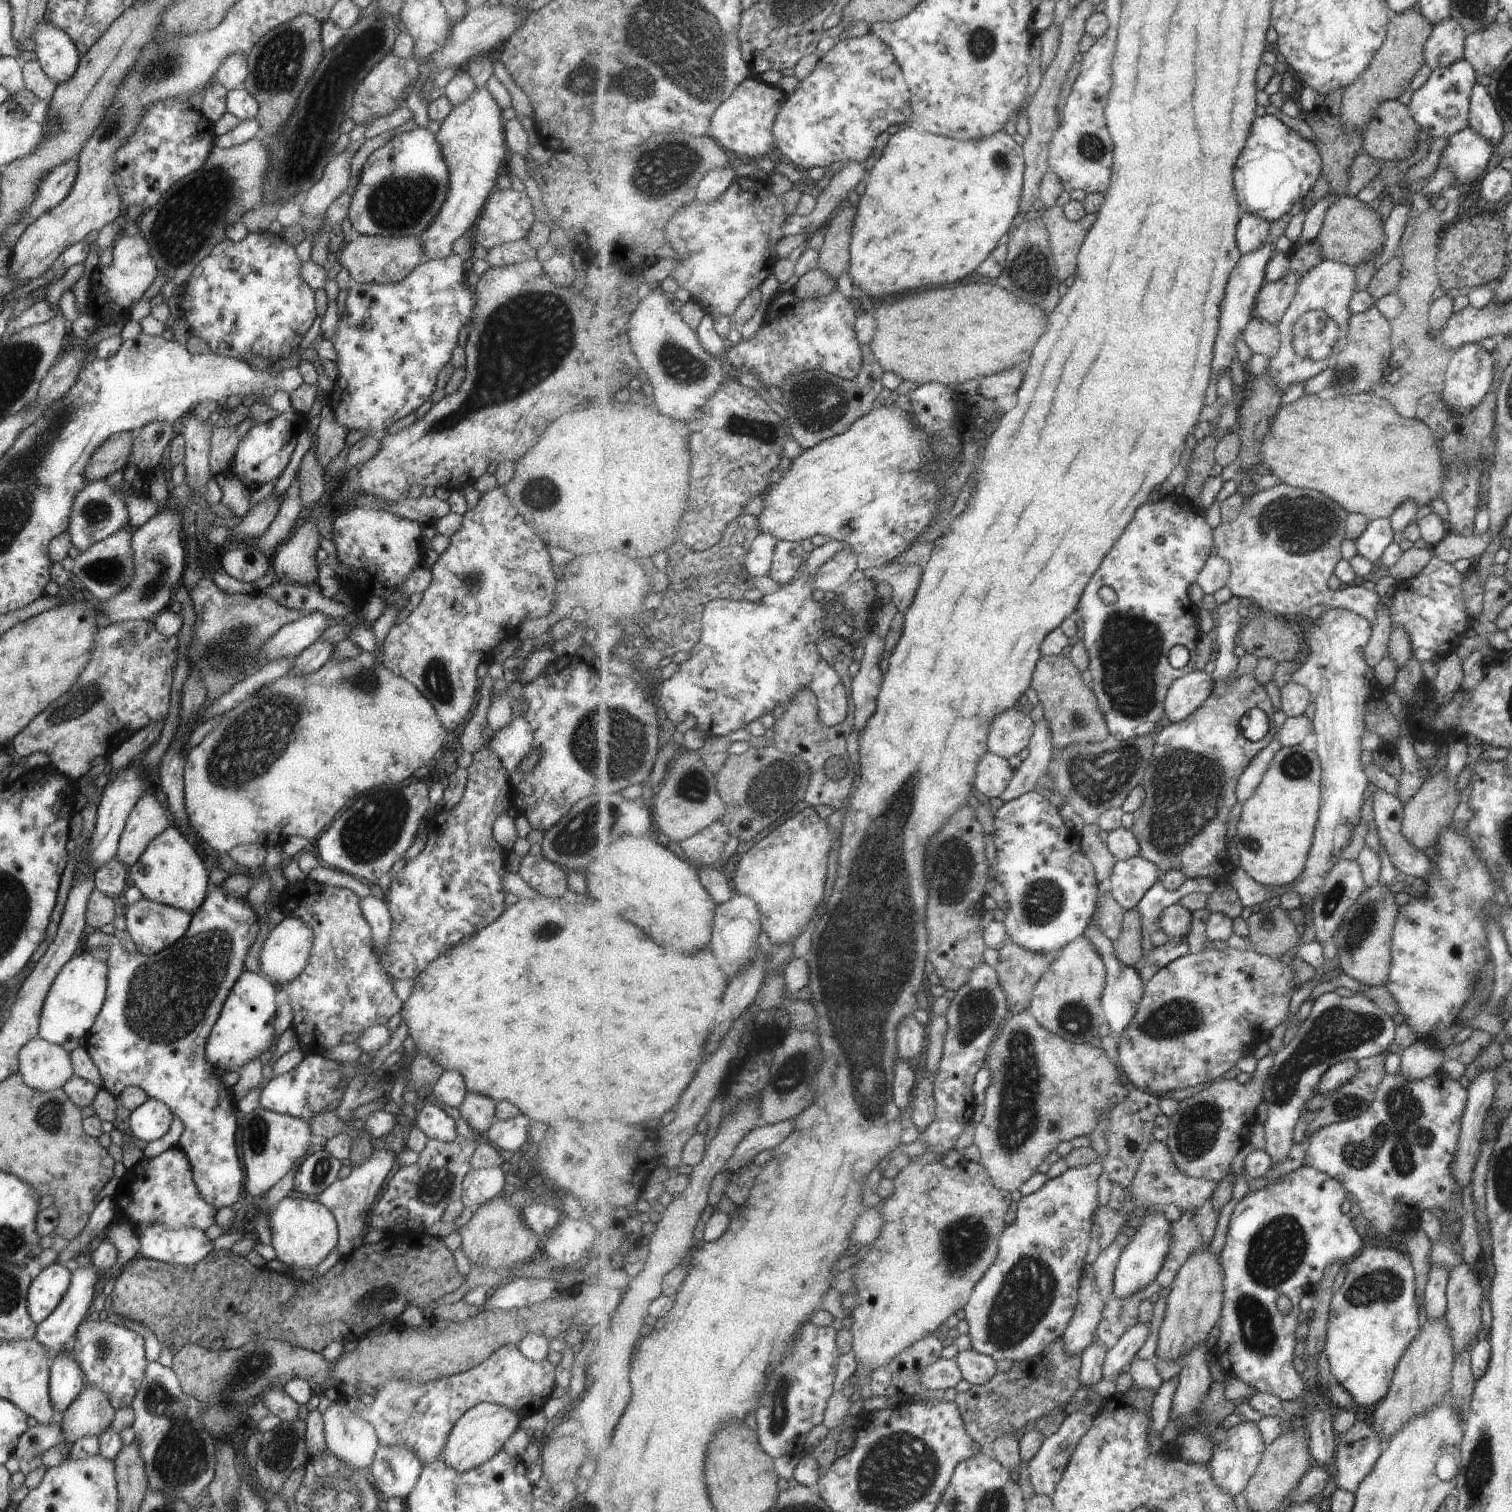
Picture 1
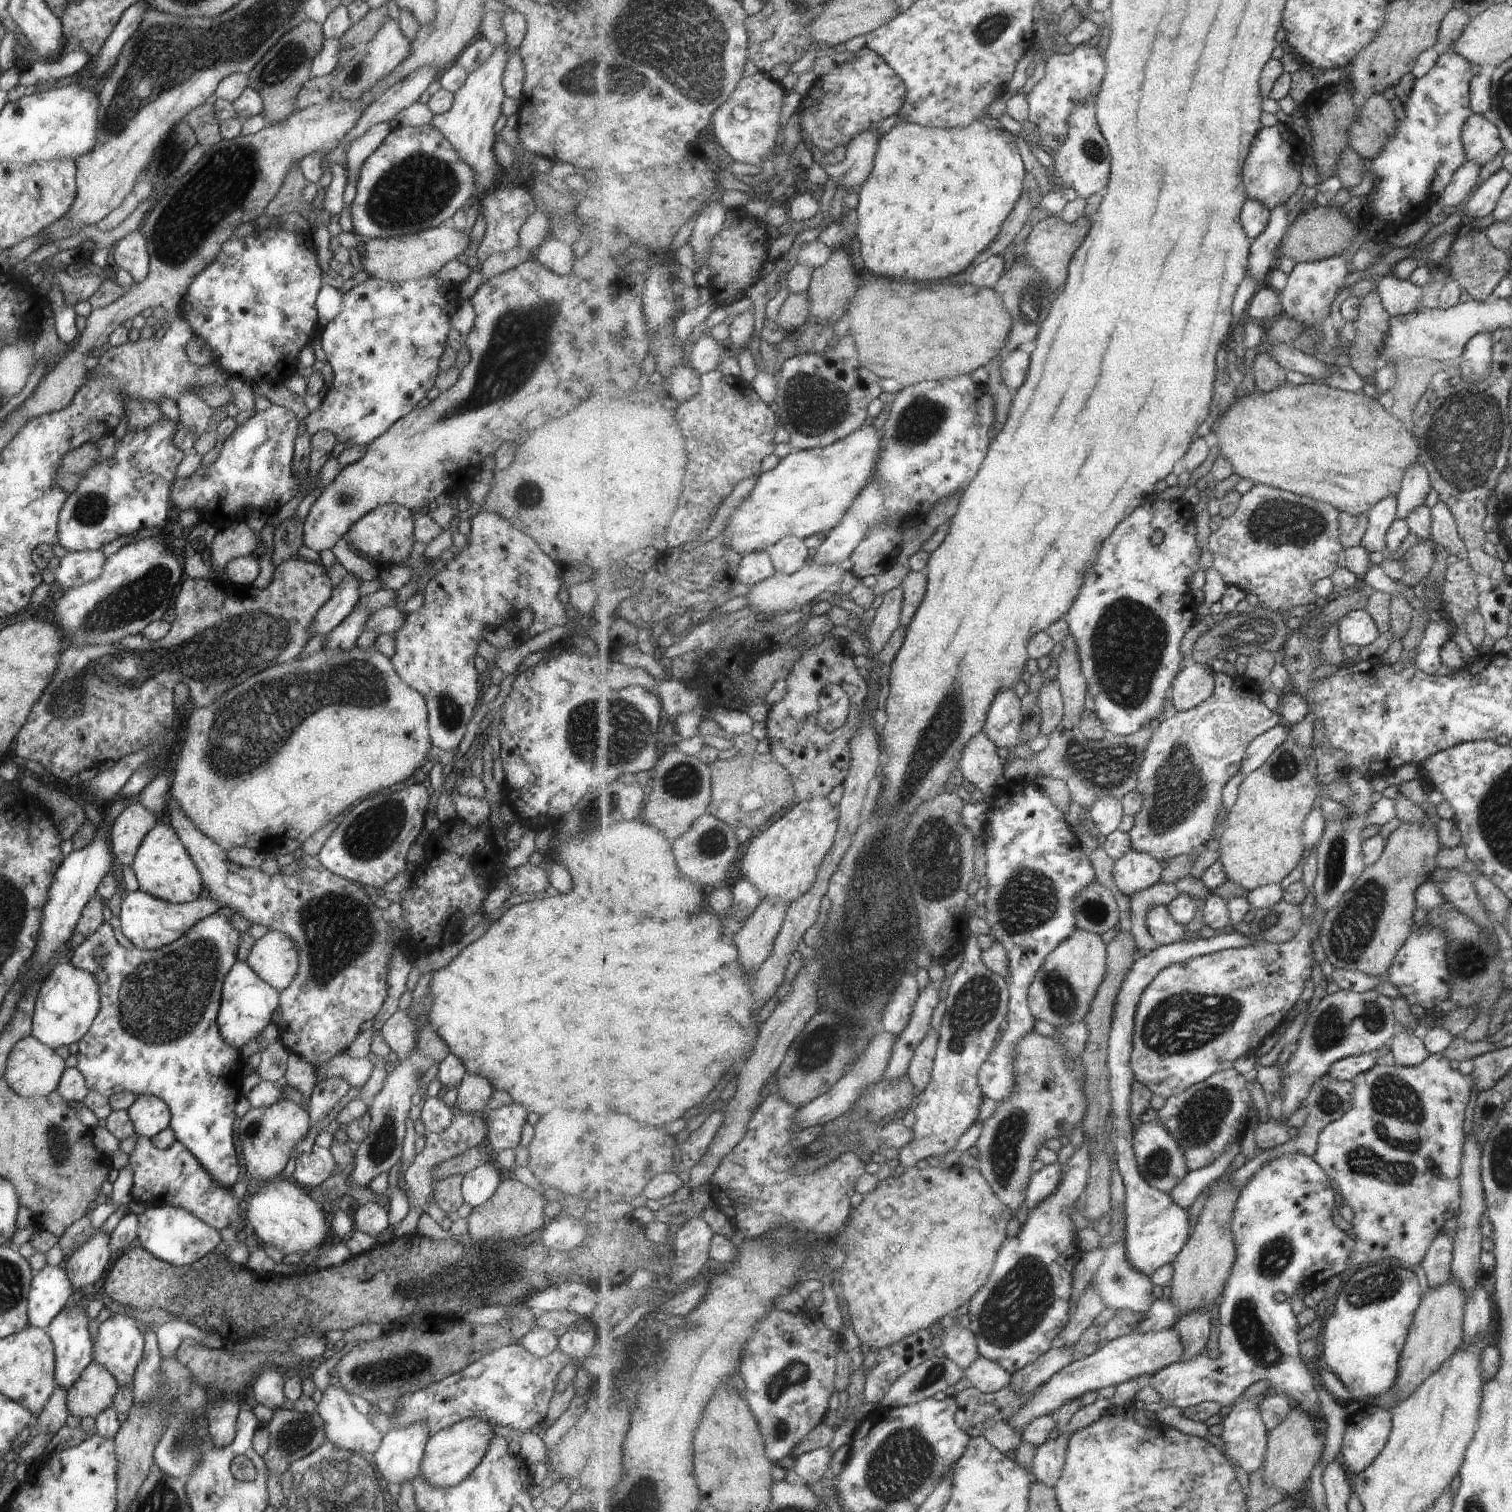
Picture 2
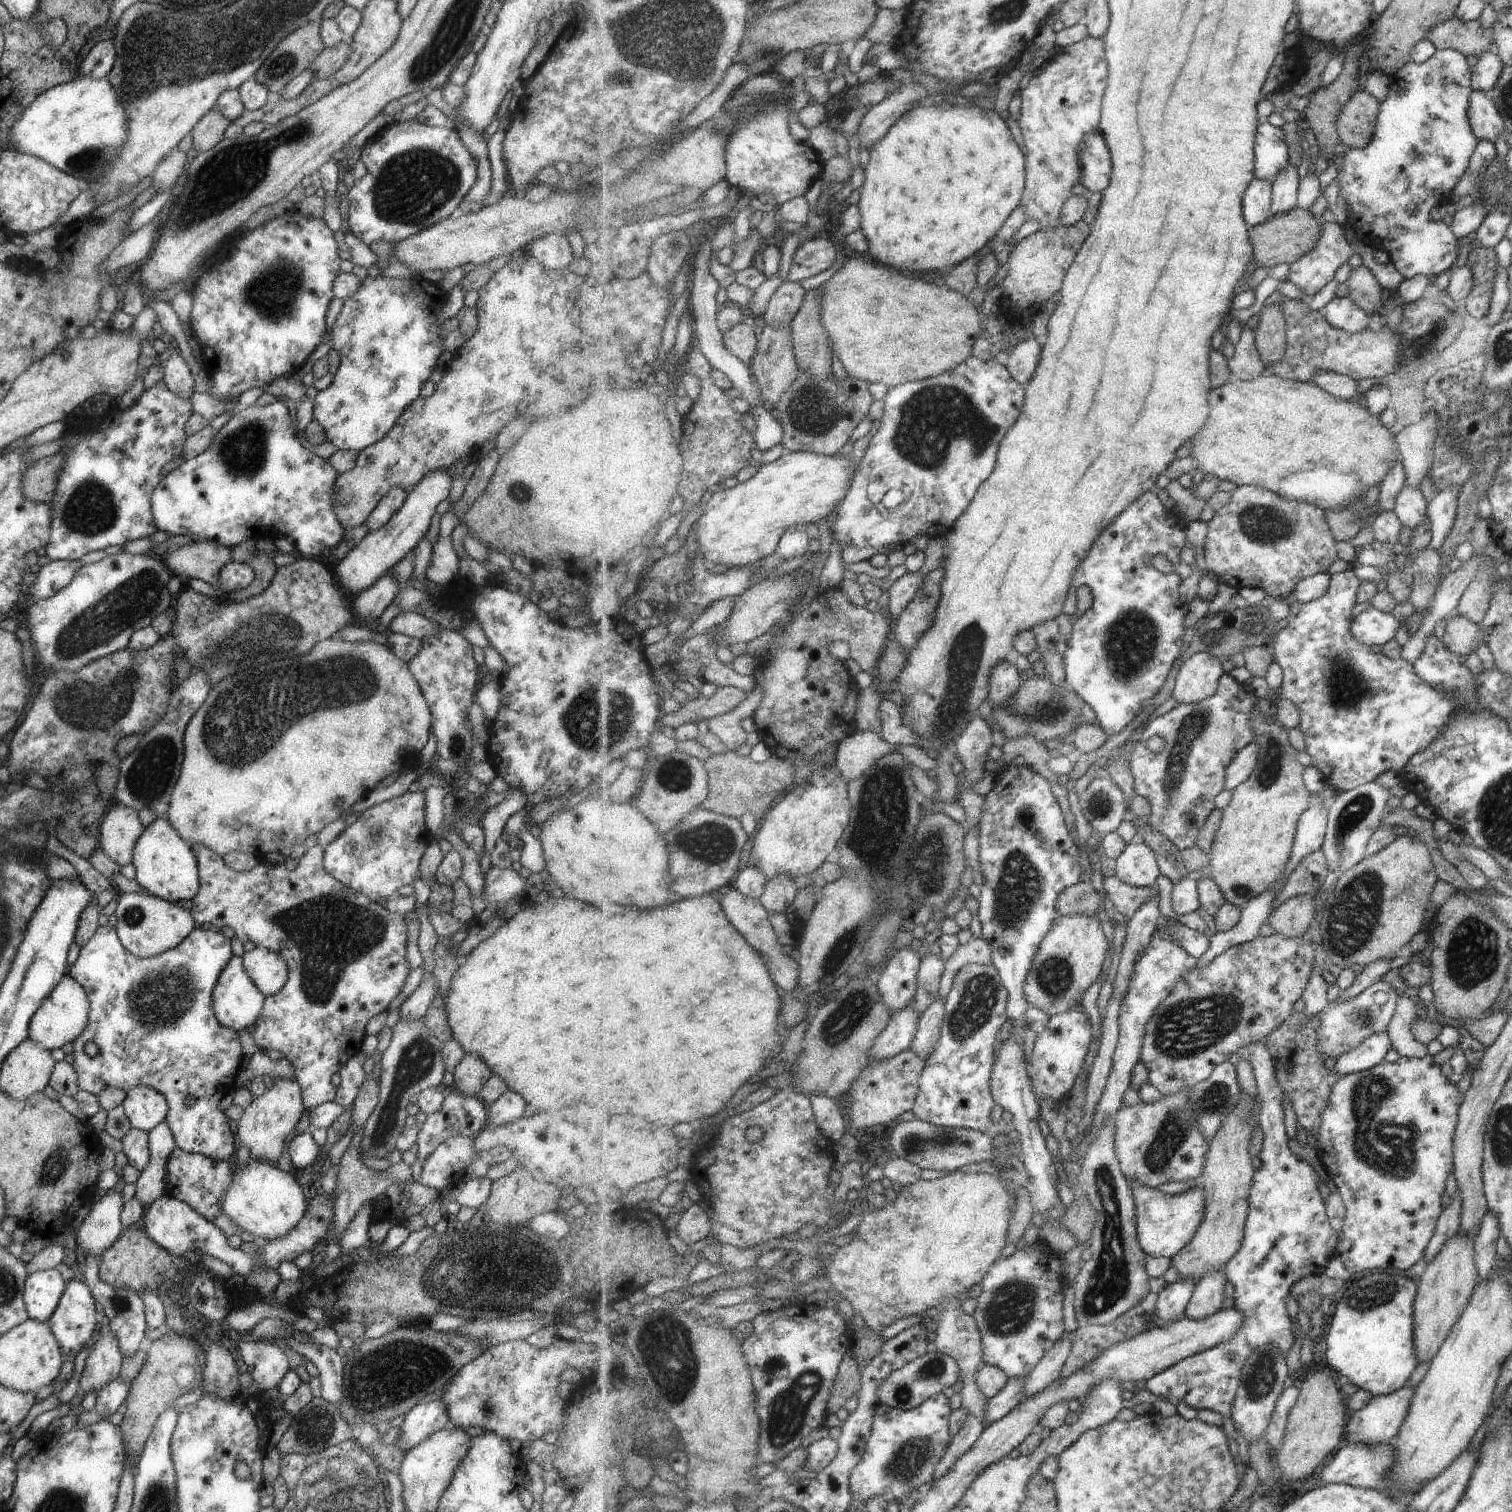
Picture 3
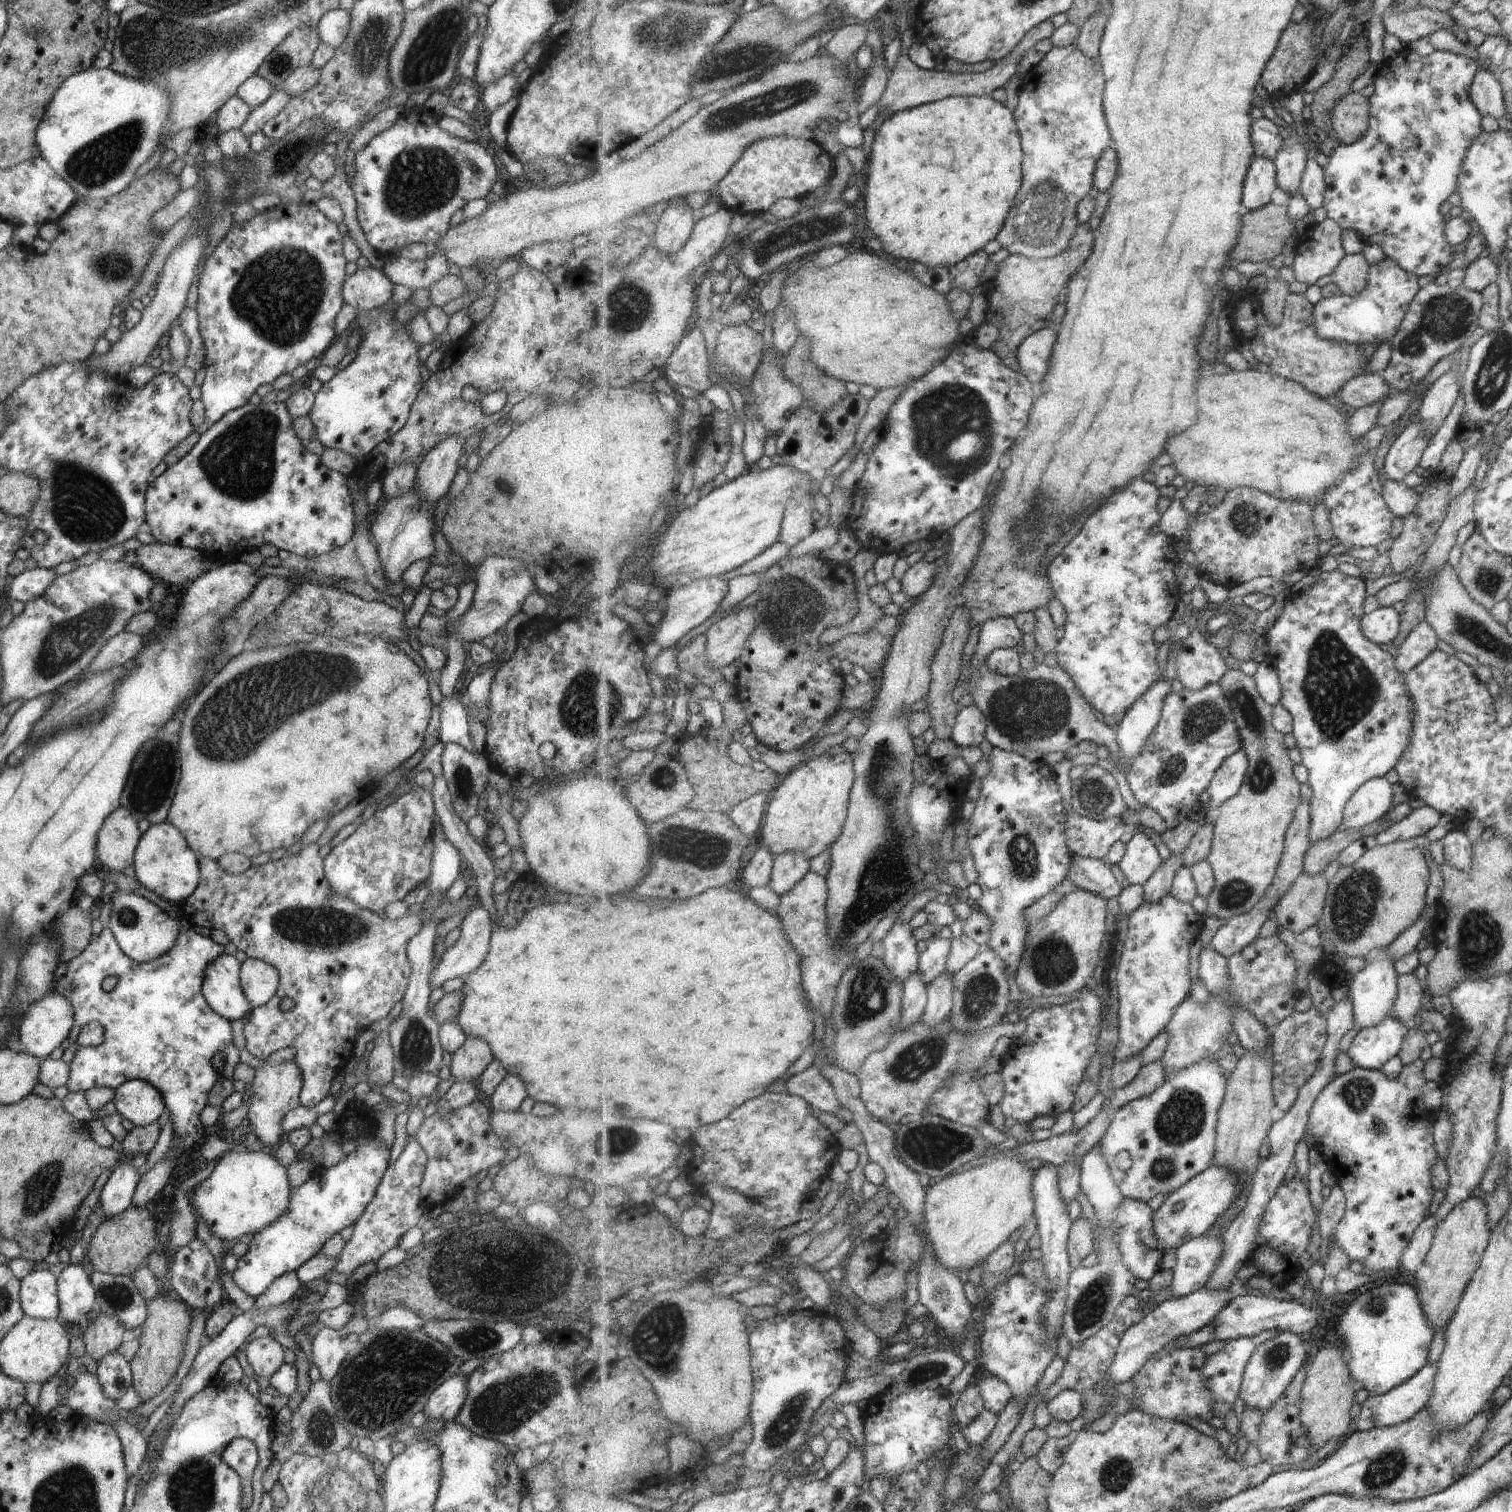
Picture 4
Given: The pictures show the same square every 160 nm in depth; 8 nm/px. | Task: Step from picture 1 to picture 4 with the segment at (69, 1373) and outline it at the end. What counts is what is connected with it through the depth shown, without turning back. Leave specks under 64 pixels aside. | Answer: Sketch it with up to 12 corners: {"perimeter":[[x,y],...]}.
{"perimeter":[[69,1264],[56,1276],[62,1325],[82,1326],[96,1308],[90,1270]]}

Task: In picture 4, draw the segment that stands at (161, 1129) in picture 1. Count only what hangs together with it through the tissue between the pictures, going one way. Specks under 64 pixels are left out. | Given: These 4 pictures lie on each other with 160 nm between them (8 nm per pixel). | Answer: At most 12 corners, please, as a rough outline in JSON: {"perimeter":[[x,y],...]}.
{"perimeter":[[141,1079],[114,1088],[117,1113],[135,1127],[156,1121],[161,1093]]}

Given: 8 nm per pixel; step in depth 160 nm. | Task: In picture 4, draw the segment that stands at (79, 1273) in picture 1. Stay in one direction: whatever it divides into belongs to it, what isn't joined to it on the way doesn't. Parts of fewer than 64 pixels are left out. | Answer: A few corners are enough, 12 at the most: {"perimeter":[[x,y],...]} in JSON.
{"perimeter":[[129,1161],[111,1171],[98,1197],[102,1220],[130,1206],[139,1182]]}

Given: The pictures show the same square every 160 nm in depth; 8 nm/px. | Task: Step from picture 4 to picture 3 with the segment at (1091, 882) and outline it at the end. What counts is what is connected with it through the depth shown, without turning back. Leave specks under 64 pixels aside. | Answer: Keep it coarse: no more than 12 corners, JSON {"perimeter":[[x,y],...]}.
{"perimeter":[[1104,877],[1109,906],[1129,922],[1151,899],[1154,887],[1134,887],[1119,877]]}

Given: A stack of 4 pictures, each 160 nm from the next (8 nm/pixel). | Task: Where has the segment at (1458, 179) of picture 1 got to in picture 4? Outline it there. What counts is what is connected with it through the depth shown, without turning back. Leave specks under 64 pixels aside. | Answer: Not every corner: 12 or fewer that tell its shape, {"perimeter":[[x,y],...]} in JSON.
{"perimeter":[[1477,69],[1469,100],[1480,116],[1505,120],[1496,74]]}

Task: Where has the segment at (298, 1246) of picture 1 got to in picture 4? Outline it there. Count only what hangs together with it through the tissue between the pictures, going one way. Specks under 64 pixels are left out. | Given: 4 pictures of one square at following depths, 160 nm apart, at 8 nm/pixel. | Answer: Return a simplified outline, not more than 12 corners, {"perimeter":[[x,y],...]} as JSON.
{"perimeter":[[271,1150],[227,1151],[192,1190],[226,1245],[285,1212]]}

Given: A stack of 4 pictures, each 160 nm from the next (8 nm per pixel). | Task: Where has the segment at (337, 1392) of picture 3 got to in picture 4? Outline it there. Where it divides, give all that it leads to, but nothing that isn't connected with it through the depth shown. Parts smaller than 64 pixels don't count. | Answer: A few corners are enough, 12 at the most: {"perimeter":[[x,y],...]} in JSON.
{"perimeter":[[321,1326],[312,1338],[310,1361],[329,1383],[345,1358],[346,1339]]}

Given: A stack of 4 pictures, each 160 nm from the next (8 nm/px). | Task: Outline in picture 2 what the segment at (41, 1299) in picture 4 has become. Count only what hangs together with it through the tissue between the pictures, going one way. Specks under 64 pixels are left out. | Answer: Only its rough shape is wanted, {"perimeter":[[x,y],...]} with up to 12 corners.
{"perimeter":[[45,1265],[30,1280],[28,1324],[45,1330],[71,1298],[67,1270]]}

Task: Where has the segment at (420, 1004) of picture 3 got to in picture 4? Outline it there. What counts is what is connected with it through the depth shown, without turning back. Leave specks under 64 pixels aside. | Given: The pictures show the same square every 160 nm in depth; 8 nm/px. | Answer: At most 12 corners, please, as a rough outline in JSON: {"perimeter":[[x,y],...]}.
{"perimeter":[[471,909],[430,972],[430,990],[466,976],[488,949],[493,909]]}

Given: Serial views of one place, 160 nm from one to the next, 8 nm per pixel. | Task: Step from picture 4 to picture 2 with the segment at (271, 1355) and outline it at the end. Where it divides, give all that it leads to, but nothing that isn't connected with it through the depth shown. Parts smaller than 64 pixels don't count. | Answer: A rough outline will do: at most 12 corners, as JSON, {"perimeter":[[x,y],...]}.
{"perimeter":[[264,1366],[252,1390],[256,1402],[272,1412],[285,1400],[283,1378]]}

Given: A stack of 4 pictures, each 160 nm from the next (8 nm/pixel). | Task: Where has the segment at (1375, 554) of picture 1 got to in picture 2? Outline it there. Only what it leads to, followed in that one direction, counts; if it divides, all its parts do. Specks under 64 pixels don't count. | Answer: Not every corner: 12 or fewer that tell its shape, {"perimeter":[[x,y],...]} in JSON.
{"perimeter":[[1384,498],[1369,513],[1361,544],[1384,552],[1389,525],[1396,519],[1396,500]]}

